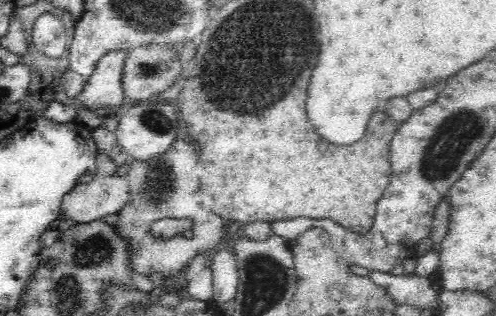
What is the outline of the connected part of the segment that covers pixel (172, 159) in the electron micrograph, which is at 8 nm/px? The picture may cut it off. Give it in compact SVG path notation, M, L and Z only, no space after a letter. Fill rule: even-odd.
M177 138L168 146L168 149L153 155L148 159L133 159L126 157L121 165L117 167L117 174L121 175L128 184L130 192L129 203L118 212L118 222L114 225L114 231L128 244L129 262L135 272L150 276L150 274L158 275L159 278L167 278L177 271L185 268L187 262L196 256L205 254L210 249L221 242L223 218L205 210L205 206L201 206L201 202L197 200L201 194L201 182L197 174L195 166L198 164L197 154L193 145L189 142L177 140ZM162 218L187 218L193 222L191 232L193 236L186 238L183 235L177 234L172 239L164 239L162 237L153 237L150 232L151 224L155 220Z

